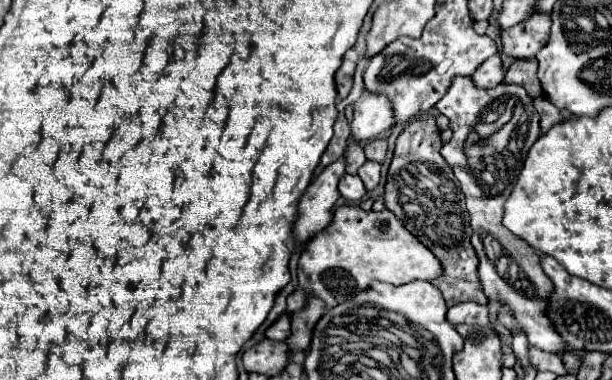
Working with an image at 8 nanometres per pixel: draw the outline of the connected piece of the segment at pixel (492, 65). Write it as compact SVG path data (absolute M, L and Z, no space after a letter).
M492 56L490 60L486 60L486 64L482 64L482 68L478 68L478 72L474 72L472 80L478 84L478 88L494 88L504 82L504 76L506 68L500 56Z

